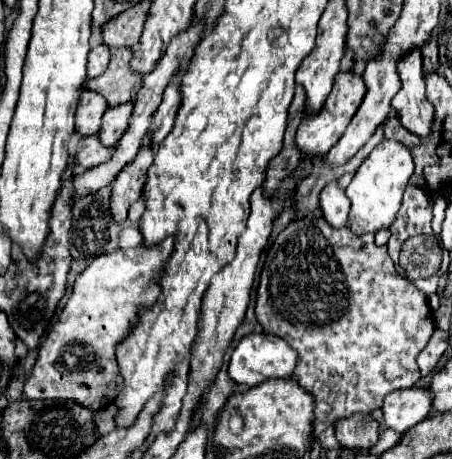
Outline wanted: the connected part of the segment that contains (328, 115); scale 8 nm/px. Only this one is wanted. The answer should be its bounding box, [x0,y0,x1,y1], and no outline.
[296,71,366,157]

